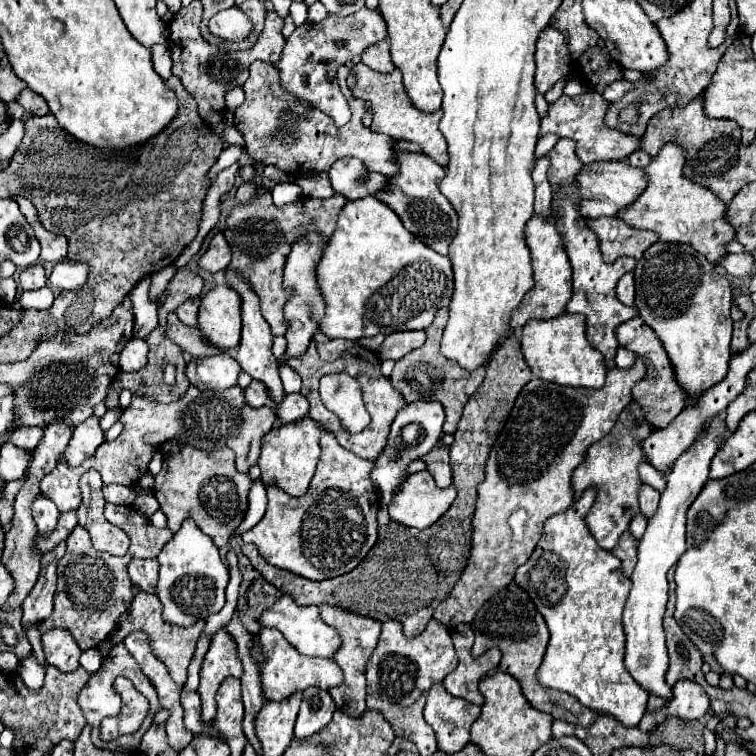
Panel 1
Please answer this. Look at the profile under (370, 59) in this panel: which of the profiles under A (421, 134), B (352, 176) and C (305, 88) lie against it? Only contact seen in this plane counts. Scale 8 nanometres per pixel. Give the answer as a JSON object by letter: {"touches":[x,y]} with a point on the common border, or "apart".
{"A":{"touches":[376,70]},"B":"apart","C":{"touches":[373,44]}}

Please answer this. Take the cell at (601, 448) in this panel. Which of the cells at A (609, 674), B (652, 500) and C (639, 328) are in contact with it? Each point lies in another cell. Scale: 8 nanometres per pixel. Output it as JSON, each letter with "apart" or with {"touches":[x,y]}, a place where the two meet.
{"A":{"touches":[587,514]},"B":{"touches":[638,499]},"C":{"touches":[644,414]}}

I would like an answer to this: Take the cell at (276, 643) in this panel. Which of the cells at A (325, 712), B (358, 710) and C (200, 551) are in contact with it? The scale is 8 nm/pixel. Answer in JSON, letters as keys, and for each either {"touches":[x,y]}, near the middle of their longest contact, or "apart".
{"A":{"touches":[317,688]},"B":{"touches":[340,671]},"C":"apart"}

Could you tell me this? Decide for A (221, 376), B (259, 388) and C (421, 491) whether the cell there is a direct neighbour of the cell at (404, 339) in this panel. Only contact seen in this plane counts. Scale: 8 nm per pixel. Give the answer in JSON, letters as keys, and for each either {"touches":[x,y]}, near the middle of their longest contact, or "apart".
{"A":"apart","B":"apart","C":"apart"}

